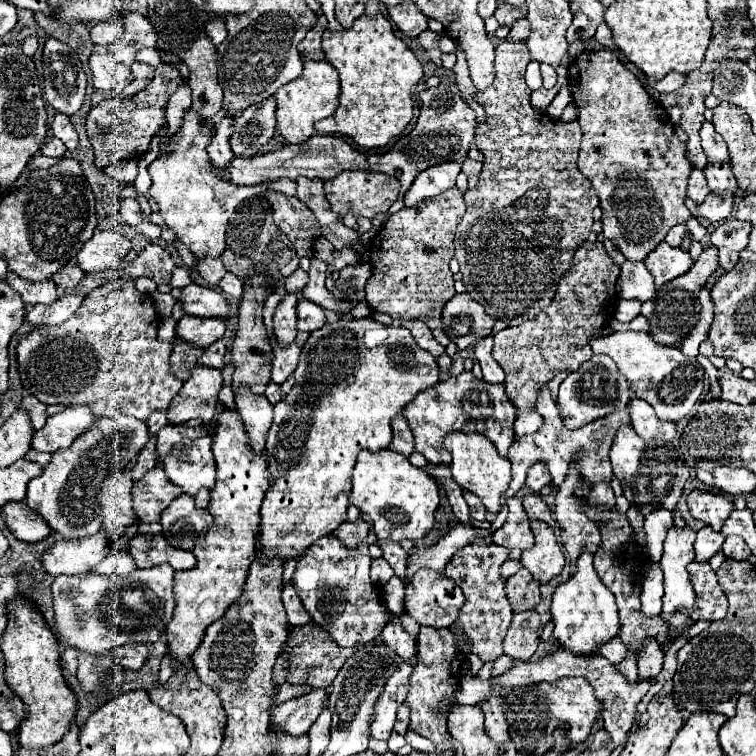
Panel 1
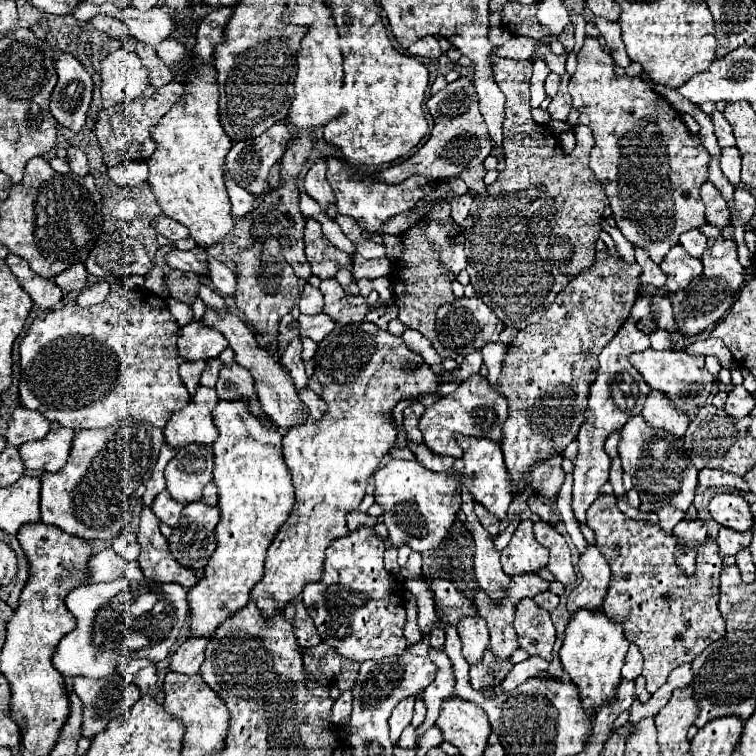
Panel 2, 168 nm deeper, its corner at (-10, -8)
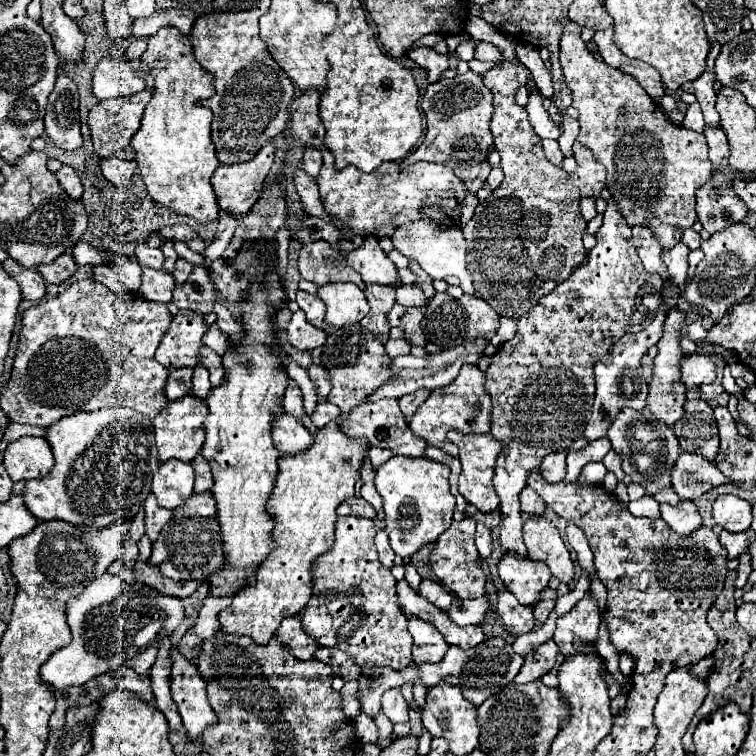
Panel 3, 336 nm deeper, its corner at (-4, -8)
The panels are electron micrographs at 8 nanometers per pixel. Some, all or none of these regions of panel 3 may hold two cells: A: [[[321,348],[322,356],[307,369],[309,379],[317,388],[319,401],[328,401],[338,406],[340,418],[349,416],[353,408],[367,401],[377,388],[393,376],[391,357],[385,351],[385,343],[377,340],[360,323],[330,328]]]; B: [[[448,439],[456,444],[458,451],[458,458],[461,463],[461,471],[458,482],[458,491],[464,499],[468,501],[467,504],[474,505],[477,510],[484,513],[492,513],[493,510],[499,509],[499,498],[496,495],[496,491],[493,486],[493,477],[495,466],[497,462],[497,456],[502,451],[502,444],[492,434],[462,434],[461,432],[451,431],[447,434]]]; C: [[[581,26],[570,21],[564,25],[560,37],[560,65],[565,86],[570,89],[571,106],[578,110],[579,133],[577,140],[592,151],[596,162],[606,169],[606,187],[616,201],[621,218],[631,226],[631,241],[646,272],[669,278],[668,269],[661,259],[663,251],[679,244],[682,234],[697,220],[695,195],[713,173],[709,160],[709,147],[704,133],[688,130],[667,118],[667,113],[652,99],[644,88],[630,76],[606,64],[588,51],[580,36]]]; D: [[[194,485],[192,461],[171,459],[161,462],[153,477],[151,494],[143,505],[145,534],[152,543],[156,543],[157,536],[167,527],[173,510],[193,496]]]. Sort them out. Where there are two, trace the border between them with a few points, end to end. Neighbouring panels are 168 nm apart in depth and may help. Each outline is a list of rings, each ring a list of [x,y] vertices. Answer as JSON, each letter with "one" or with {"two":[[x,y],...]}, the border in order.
{"A":{"two":[[317,362],[326,369],[330,381],[331,387],[327,393],[327,400]]},"B":"one","C":{"two":[[631,227],[637,224],[646,225],[654,234],[654,238],[662,251]]},"D":{"two":[[152,492],[156,501],[161,506],[167,507],[172,511]]}}

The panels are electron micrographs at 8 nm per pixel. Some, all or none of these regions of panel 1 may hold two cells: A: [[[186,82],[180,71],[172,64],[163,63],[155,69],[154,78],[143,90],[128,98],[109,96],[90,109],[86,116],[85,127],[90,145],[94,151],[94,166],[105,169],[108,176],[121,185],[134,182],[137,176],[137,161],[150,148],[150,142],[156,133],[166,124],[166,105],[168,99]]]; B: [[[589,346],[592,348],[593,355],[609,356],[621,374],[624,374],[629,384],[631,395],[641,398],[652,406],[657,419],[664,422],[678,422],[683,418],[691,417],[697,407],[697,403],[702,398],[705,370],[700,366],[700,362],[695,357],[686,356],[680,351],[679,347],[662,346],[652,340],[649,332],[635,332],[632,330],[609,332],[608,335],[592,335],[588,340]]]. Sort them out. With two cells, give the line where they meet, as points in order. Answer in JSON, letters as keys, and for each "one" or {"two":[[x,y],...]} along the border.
{"A":{"two":[[137,160],[120,159],[114,161],[105,169]]},"B":"one"}

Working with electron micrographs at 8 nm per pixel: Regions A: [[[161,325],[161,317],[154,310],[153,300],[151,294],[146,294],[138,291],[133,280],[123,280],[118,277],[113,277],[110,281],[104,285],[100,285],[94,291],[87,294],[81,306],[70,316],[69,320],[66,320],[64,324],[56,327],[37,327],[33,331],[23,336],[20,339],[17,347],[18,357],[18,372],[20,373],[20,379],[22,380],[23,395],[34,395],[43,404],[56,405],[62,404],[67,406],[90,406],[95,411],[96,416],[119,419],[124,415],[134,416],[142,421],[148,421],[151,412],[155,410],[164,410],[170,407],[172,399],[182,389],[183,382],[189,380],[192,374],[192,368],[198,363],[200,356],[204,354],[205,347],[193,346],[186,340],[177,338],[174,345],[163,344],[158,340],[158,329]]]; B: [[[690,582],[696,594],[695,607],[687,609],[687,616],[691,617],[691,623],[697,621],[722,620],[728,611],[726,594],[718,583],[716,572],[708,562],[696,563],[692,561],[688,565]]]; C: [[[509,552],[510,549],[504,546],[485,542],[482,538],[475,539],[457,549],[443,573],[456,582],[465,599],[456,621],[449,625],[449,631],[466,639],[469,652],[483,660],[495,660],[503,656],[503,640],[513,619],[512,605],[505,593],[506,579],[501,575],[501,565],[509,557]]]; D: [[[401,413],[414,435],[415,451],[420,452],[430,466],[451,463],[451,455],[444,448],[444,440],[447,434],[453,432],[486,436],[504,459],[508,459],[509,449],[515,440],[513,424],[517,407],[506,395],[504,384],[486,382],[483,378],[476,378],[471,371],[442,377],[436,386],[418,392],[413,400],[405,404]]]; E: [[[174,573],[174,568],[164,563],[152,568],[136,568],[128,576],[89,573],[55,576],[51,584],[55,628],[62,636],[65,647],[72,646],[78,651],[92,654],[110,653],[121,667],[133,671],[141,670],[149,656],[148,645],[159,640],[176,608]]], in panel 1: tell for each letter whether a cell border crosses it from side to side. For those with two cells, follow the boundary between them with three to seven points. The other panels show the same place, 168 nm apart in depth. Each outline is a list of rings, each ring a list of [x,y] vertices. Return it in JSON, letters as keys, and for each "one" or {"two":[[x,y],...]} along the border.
{"A":{"two":[[172,345],[170,349],[170,370],[183,381]]},"B":"one","C":"one","D":"one","E":{"two":[[147,645],[141,641],[129,641],[108,652]]}}

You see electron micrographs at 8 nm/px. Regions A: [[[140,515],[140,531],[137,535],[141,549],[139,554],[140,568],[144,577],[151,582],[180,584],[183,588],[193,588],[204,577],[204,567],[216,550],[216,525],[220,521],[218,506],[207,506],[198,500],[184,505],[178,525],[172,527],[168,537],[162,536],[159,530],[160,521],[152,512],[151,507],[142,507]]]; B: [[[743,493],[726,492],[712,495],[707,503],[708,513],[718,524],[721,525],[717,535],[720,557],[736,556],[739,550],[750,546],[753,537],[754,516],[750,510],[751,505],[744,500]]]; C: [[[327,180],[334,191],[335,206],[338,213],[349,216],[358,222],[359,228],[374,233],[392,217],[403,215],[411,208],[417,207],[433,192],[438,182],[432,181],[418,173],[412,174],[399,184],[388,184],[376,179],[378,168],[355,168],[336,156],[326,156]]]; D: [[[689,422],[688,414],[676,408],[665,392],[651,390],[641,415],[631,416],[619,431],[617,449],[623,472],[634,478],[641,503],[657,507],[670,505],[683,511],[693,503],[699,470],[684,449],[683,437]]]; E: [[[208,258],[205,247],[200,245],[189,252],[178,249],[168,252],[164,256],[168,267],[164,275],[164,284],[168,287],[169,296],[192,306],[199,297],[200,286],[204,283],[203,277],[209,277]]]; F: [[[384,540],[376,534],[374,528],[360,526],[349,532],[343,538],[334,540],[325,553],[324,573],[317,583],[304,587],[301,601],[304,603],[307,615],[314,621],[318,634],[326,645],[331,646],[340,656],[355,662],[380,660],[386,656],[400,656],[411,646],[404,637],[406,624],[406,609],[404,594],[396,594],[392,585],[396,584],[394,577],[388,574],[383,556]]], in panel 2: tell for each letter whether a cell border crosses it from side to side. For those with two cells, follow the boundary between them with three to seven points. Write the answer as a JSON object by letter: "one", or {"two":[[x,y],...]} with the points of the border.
{"A":{"two":[[166,537],[165,541],[168,551],[182,566],[202,571]]},"B":{"two":[[721,527],[730,527],[737,531],[752,529]]},"C":"one","D":{"two":[[642,415],[652,427],[664,428],[682,439]]},"E":{"two":[[168,269],[175,268],[203,276]]},"F":"one"}

